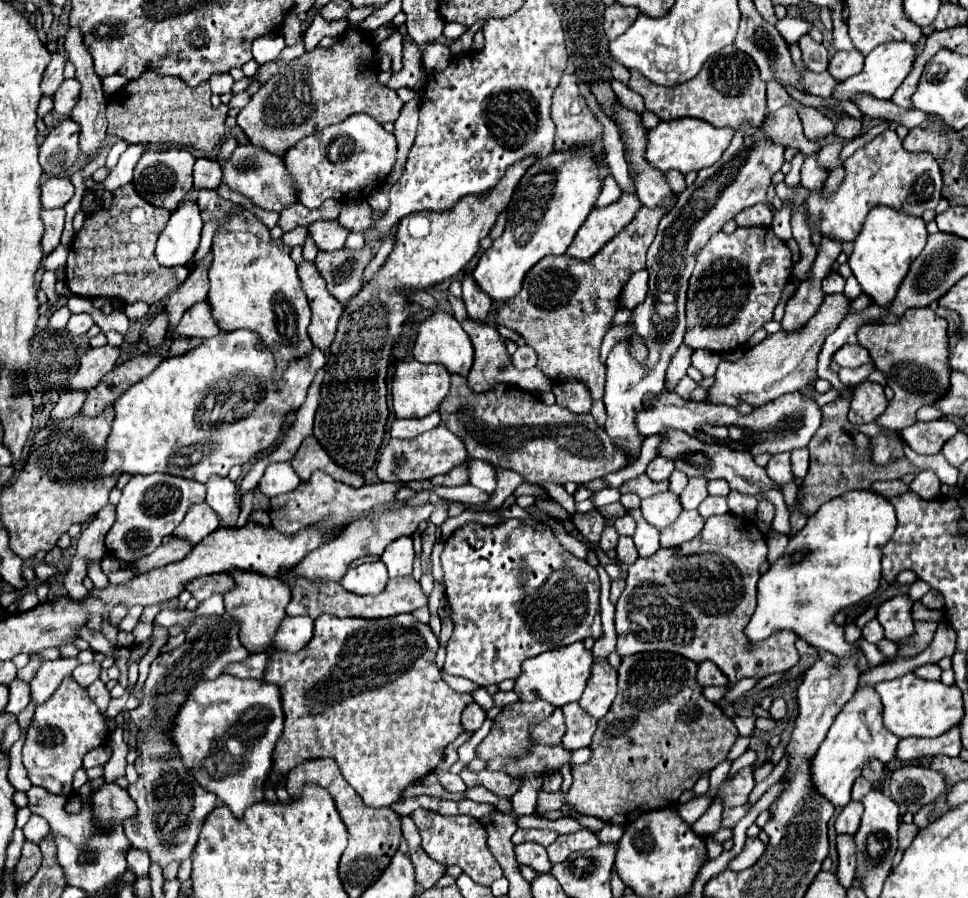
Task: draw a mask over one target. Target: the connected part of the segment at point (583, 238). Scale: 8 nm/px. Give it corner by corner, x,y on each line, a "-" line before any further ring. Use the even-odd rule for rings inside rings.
622,192
616,202
604,208
594,208
592,216
588,216
580,232
576,234
576,240
572,240
572,244
568,246
568,256
580,260
594,256
634,218
640,206
640,198
634,192

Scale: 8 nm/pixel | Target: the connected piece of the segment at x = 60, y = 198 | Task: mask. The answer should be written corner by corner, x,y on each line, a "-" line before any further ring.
48,178
42,184
42,208
60,208
74,196
74,186
68,178

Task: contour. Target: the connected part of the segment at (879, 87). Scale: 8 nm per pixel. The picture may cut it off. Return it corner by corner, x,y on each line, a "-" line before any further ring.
886,42
886,44
880,44
866,56
866,62
864,62
864,68
862,68
860,74
850,76
848,80
844,80
844,82
840,82
836,86
834,96
838,100
850,100
854,94
866,92
866,94
872,94
876,98
892,98
896,88
910,74
912,66
914,66
914,60
916,60
916,48
910,42

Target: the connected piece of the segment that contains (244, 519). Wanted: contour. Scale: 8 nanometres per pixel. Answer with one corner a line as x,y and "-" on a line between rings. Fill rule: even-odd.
254,490
248,493
248,496
243,496
240,502
240,514
237,519
236,524
231,528
233,530
237,530
246,525
249,521
250,513
253,509
253,495

